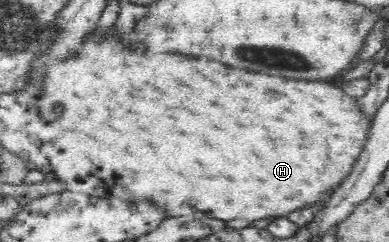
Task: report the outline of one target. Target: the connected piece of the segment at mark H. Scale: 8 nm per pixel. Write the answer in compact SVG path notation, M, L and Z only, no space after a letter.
M97 20L94 23L94 28L89 30L82 40L72 49L71 53L63 56L63 59L55 59L50 64L46 65L45 71L40 77L40 86L36 95L38 123L40 123L39 132L39 150L49 161L50 178L57 180L65 190L72 192L81 192L87 196L98 198L119 198L136 200L141 198L149 198L159 202L159 206L165 206L172 216L191 216L195 218L215 218L229 221L231 219L247 217L251 221L263 219L267 217L281 217L287 215L291 210L303 205L313 205L313 199L317 199L317 195L321 195L321 191L325 187L329 187L329 183L333 183L333 179L337 179L337 175L347 175L351 169L352 163L356 160L357 155L363 149L365 134L369 129L370 123L362 116L362 113L356 108L354 98L346 94L341 88L332 86L325 80L317 79L295 79L289 76L277 77L277 75L269 75L269 73L261 73L261 71L249 71L243 67L227 67L225 63L217 63L215 59L209 59L205 55L189 55L189 53L175 53L175 51L153 51L149 49L149 44L139 40L133 42L131 36L125 36L117 30L117 20L111 23L111 28L105 33L101 33L101 21Z

